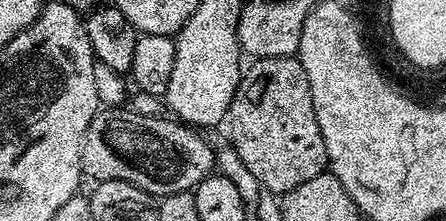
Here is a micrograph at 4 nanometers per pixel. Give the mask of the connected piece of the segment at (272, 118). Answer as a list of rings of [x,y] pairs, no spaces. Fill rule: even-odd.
[[[262,56],[251,63],[240,77],[240,85],[226,117],[226,129],[232,135],[230,147],[264,187],[275,194],[283,194],[294,190],[294,186],[302,186],[302,182],[310,182],[310,178],[318,178],[318,174],[326,171],[326,142],[322,142],[322,130],[318,130],[310,82],[299,59],[296,56]]]

